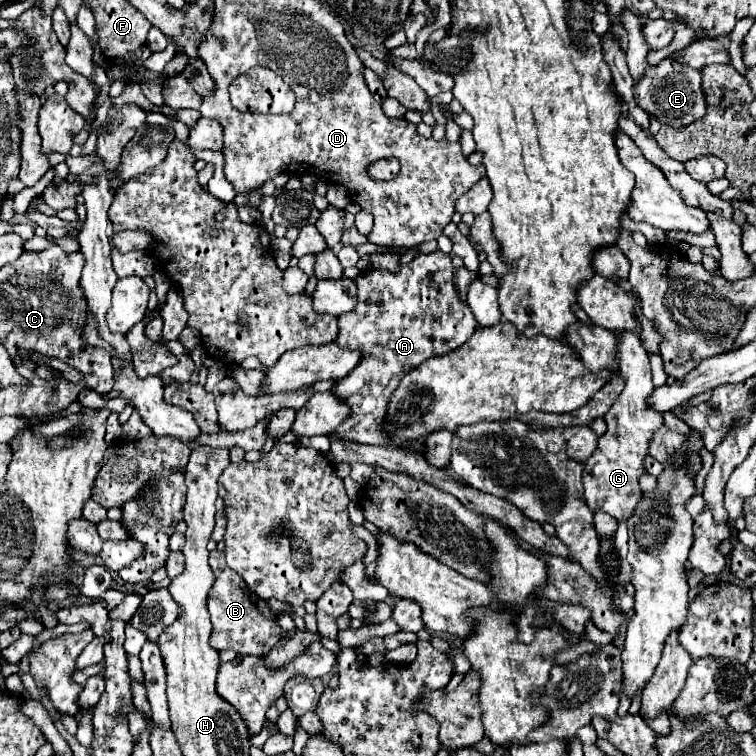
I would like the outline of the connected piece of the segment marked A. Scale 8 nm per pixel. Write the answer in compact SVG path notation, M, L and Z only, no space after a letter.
M441 251L417 255L397 271L365 271L355 279L355 285L359 289L357 305L353 311L339 315L339 335L335 341L341 347L357 347L361 363L345 379L333 383L331 393L349 407L349 415L327 437L385 447L387 439L381 421L389 395L401 377L425 359L461 347L477 329L477 319L473 319L473 311L469 311L469 305L453 285L451 257Z

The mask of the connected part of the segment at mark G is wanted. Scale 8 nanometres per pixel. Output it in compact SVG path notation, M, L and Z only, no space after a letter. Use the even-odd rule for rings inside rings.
M623 331L623 337L617 343L617 353L619 375L625 379L625 389L617 403L613 403L613 407L605 415L607 431L599 437L597 449L585 463L583 489L585 501L593 513L601 509L615 521L625 521L629 519L629 515L633 515L637 503L641 503L643 499L639 479L641 475L647 475L643 463L645 457L649 457L649 439L661 429L663 415L659 411L653 411L653 407L647 407L645 403L645 399L649 399L649 393L653 393L655 387L651 383L649 355L643 349L639 337L635 333Z

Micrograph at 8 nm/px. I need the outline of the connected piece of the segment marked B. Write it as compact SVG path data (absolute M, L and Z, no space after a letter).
M215 549L209 555L209 565L215 573L215 583L209 591L209 613L211 613L211 623L213 623L213 631L211 631L211 645L221 651L221 649L231 649L237 655L257 655L257 657L265 657L269 653L269 649L277 643L277 639L283 635L283 631L279 629L279 625L275 623L277 613L269 609L267 601L259 597L255 599L253 593L249 591L249 587L245 587L245 581L227 567L225 563L225 553Z

